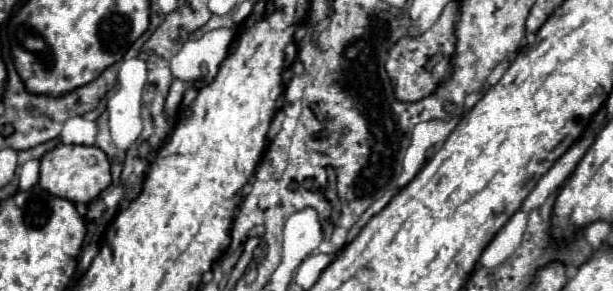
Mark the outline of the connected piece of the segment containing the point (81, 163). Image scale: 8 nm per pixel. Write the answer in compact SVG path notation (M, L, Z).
M60 144L50 150L40 160L40 186L48 190L52 196L70 200L72 204L90 204L94 198L100 196L112 182L110 164L106 154L96 146L66 146Z

